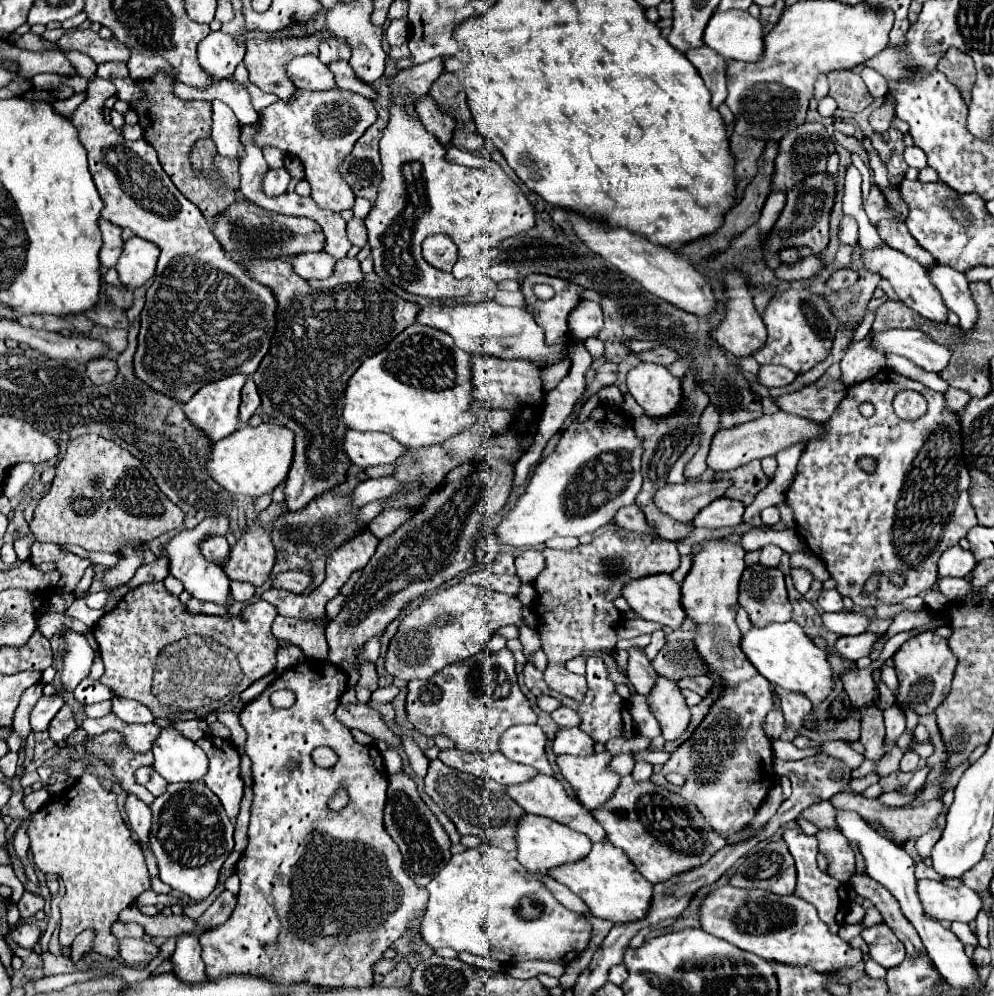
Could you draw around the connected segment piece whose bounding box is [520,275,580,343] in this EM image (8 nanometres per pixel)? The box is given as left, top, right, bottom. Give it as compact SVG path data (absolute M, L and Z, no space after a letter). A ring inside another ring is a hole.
M530 275L524 279L520 289L526 295L528 305L536 309L534 319L536 323L540 323L540 327L548 335L548 343L560 343L560 339L568 341L568 315L580 301L578 297L580 287L570 281L548 277L548 275ZM538 283L550 285L554 289L554 297L548 301L538 299L532 291L534 285Z

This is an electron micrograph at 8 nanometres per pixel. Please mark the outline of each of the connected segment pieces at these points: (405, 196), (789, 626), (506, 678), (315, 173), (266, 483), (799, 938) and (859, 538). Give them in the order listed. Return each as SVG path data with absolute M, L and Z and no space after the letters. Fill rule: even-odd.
M434 57L434 59L430 59L430 61L426 61L426 63L422 63L422 65L416 65L416 67L412 67L412 69L402 69L394 79L392 79L392 91L394 91L394 107L392 107L392 111L390 111L390 123L388 123L388 127L386 127L386 131L384 131L384 137L380 139L380 163L382 163L382 181L380 181L380 185L378 185L378 197L376 197L376 203L372 205L372 211L368 213L368 219L366 219L366 229L368 229L368 245L370 245L370 251L372 251L372 261L374 261L374 271L376 271L376 275L378 277L382 277L384 281L390 281L392 285L396 283L398 287L402 287L404 291L408 291L408 293L412 293L412 295L420 295L420 297L426 297L426 299L430 300L438 300L444 301L447 299L454 299L456 301L462 302L460 300L465 300L465 296L470 295L475 301L475 303L480 302L482 300L490 300L488 299L488 293L496 287L496 292L498 290L497 284L489 277L488 270L491 266L491 262L499 262L500 259L504 259L504 254L499 252L499 246L504 239L508 239L508 237L514 237L514 235L518 235L518 233L524 233L524 231L530 231L530 229L534 229L536 227L536 217L534 217L534 205L526 199L526 195L522 193L522 189L518 187L518 183L514 183L506 173L504 173L504 169L498 165L498 163L494 163L492 165L492 169L470 169L470 167L464 167L464 165L456 165L456 163L448 163L446 161L446 147L438 141L438 139L434 139L434 135L432 133L428 133L428 131L424 131L424 127L418 123L418 119L414 119L414 121L410 121L410 117L406 115L406 103L408 103L408 99L412 99L412 103L416 103L416 99L420 99L420 97L424 97L428 91L430 91L430 87L432 87L432 81L436 81L440 75L442 75L442 71L444 71L444 57ZM436 233L444 233L444 235L448 235L458 247L458 259L470 259L470 275L468 277L462 277L462 279L458 279L458 277L454 277L454 273L445 273L444 271L440 271L440 269L434 269L432 265L428 265L424 259L422 259L422 255L420 255L420 243L423 240L431 235L436 235Z
M794 621L788 623L772 623L768 627L756 629L752 627L742 639L742 651L748 653L752 665L772 683L786 691L802 693L810 699L814 707L818 707L834 689L834 673L828 663L828 655L818 649L802 631L802 627Z
M502 649L498 653L480 651L466 661L444 667L430 679L410 681L406 719L414 729L428 737L450 737L462 751L498 751L498 739L508 727L536 723L538 717L520 691L512 653Z
M298 89L288 101L276 101L260 111L256 123L258 147L276 147L282 153L290 153L302 159L306 169L306 181L312 185L312 199L322 209L344 211L354 207L354 193L338 173L338 165L352 151L354 143L376 121L376 109L362 95L352 91L304 91Z
M262 423L258 427L240 427L230 437L210 447L210 459L206 463L208 473L230 493L242 493L260 497L272 493L286 481L294 455L294 433L282 425Z
M734 885L712 891L700 907L702 929L766 961L812 967L818 973L838 973L862 961L862 951L830 933L816 909L796 895L774 895L764 889L740 889Z
M882 369L874 377L848 387L840 407L826 423L822 423L822 427L822 435L806 443L798 461L798 473L786 491L786 501L794 511L798 533L804 537L812 553L820 555L826 569L836 579L840 595L850 597L860 609L874 607L878 601L900 603L906 597L924 595L938 579L940 555L958 545L958 541L978 525L974 507L968 501L970 473L962 457L962 427L958 413L946 405L942 393L930 391L922 383L892 369ZM904 389L918 391L928 401L928 411L914 421L900 419L892 409L892 399ZM864 401L870 401L876 407L876 413L868 419L858 411L858 405ZM860 457L872 457L876 469L872 473L864 471L858 465ZM876 573L882 575L878 589L864 595L866 581ZM892 573L904 573L906 585L892 585Z

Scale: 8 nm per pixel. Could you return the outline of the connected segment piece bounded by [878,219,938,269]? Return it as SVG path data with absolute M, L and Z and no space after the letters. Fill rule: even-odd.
M884 219L884 221L878 223L878 233L880 233L880 237L886 241L888 247L910 255L912 259L916 259L916 261L918 261L920 265L924 265L926 269L928 269L928 267L934 267L934 265L938 263L932 255L928 255L928 251L924 251L924 249L916 243L916 239L912 239L908 227L906 227L902 221L898 221L898 219L886 221L886 219Z

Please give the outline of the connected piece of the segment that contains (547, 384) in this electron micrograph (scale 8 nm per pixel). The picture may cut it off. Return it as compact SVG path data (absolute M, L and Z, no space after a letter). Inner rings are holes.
M558 363L556 367L548 367L544 371L540 371L540 379L542 379L542 387L544 387L544 393L552 391L566 375L570 363Z

